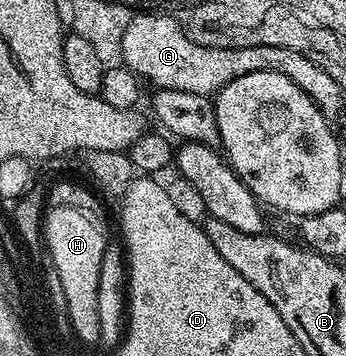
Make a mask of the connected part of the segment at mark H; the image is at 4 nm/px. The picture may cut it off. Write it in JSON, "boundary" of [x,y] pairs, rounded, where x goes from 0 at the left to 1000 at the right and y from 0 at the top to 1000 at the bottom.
{"boundary":[[[145,581],[127,604],[127,691],[171,767],[194,879],[208,882],[228,944],[246,952],[275,952],[277,941],[292,941],[289,761],[312,685],[312,666],[269,621],[275,618],[231,584]]]}

